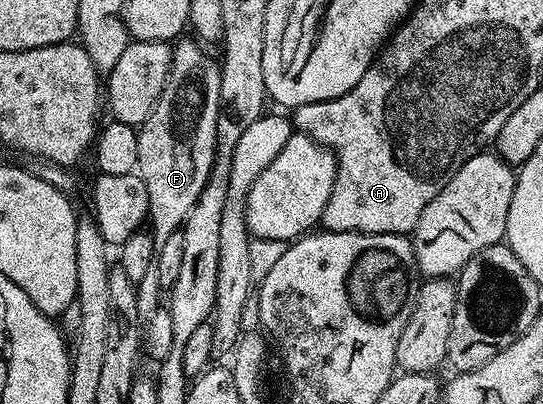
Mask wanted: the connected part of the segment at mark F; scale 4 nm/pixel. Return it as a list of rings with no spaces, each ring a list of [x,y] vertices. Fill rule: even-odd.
[[[178,39],[172,45],[172,60],[165,88],[155,102],[149,117],[139,125],[137,133],[139,158],[136,175],[140,176],[147,186],[149,230],[156,247],[160,247],[185,223],[187,214],[209,180],[210,170],[213,168],[213,160],[216,156],[221,69],[216,59],[209,60],[208,54],[205,53],[208,51],[196,39],[185,39]]]

